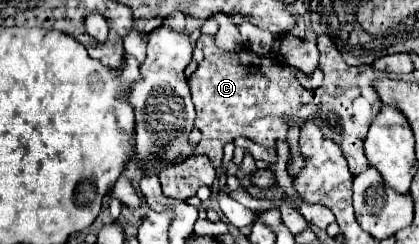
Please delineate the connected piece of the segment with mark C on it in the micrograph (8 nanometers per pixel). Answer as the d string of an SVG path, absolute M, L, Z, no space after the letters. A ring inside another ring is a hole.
M200 35L196 47L204 51L204 59L196 73L188 79L188 85L202 141L196 145L192 155L206 155L214 169L218 169L222 163L222 149L232 141L232 137L246 137L266 149L276 149L278 141L286 141L290 125L296 123L300 127L304 121L314 121L328 139L340 145L352 175L360 175L360 171L370 167L362 143L370 123L382 107L378 93L372 89L376 73L368 65L346 65L326 35L318 35L320 69L324 73L324 83L318 89L304 89L298 77L292 75L292 65L280 63L276 55L260 55L248 49L222 51L218 49L214 35ZM246 61L270 63L252 65Z

